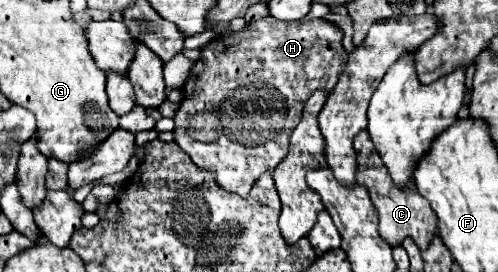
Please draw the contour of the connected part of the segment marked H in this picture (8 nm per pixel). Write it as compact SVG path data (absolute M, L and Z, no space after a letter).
M272 16L252 20L240 32L222 32L200 50L198 62L182 88L182 102L174 114L176 144L202 168L216 174L216 182L246 196L262 172L272 172L288 154L288 140L300 122L302 108L316 88L330 92L344 72L348 52L342 46L342 30L324 18L278 22Z

